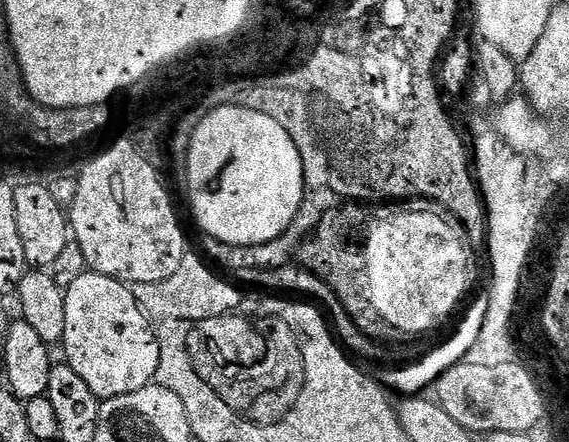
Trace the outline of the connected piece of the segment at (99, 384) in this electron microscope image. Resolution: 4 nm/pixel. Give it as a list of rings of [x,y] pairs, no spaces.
[[[84,272],[64,290],[64,360],[99,399],[125,396],[154,384],[161,348],[132,288],[102,273]]]

